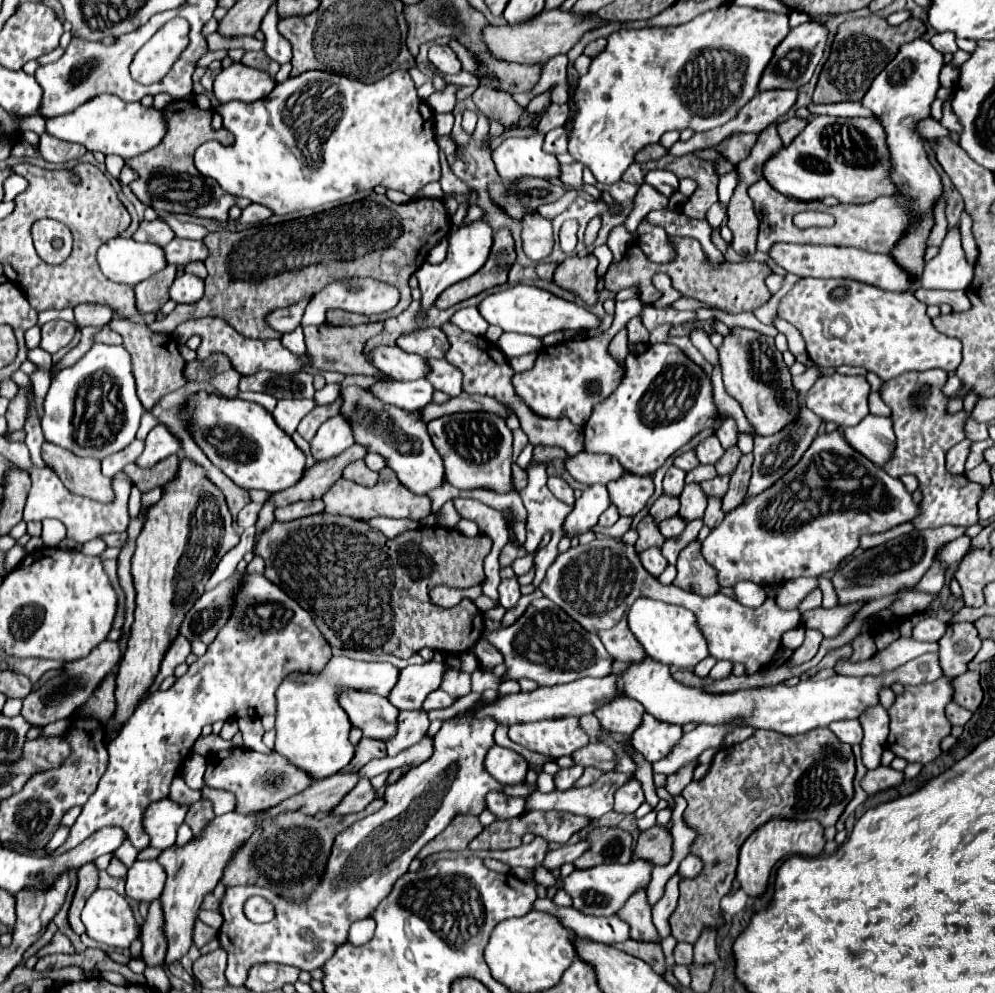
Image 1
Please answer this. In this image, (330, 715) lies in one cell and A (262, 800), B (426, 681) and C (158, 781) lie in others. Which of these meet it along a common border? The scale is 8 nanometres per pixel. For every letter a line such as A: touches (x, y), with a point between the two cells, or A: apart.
A: touches (294, 764)
B: touches (394, 684)
C: touches (276, 691)

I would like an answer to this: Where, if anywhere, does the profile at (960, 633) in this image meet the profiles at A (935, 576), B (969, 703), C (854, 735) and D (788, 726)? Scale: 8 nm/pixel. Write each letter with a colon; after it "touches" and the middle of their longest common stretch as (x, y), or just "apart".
A: apart
B: touches (961, 674)
C: apart
D: touches (939, 664)

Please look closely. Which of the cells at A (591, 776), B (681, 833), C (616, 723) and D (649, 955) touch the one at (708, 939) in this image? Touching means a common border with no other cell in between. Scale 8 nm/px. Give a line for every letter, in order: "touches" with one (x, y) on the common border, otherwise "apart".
A: apart
B: apart
C: apart
D: apart

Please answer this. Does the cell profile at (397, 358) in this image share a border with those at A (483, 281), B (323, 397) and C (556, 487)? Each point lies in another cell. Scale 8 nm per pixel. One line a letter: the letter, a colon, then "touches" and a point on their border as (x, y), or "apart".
A: apart
B: apart
C: apart

